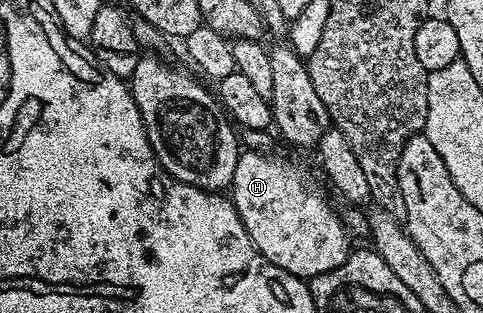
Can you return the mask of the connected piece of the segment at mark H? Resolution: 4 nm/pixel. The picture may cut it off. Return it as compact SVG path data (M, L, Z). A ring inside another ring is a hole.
M264 150L241 151L230 185L232 205L238 210L242 226L246 226L246 234L250 234L254 246L267 260L274 262L274 266L301 278L326 274L326 270L342 266L350 251L350 233L340 221L339 211L335 207L332 209L314 189L308 188L294 165L268 155L272 154Z

